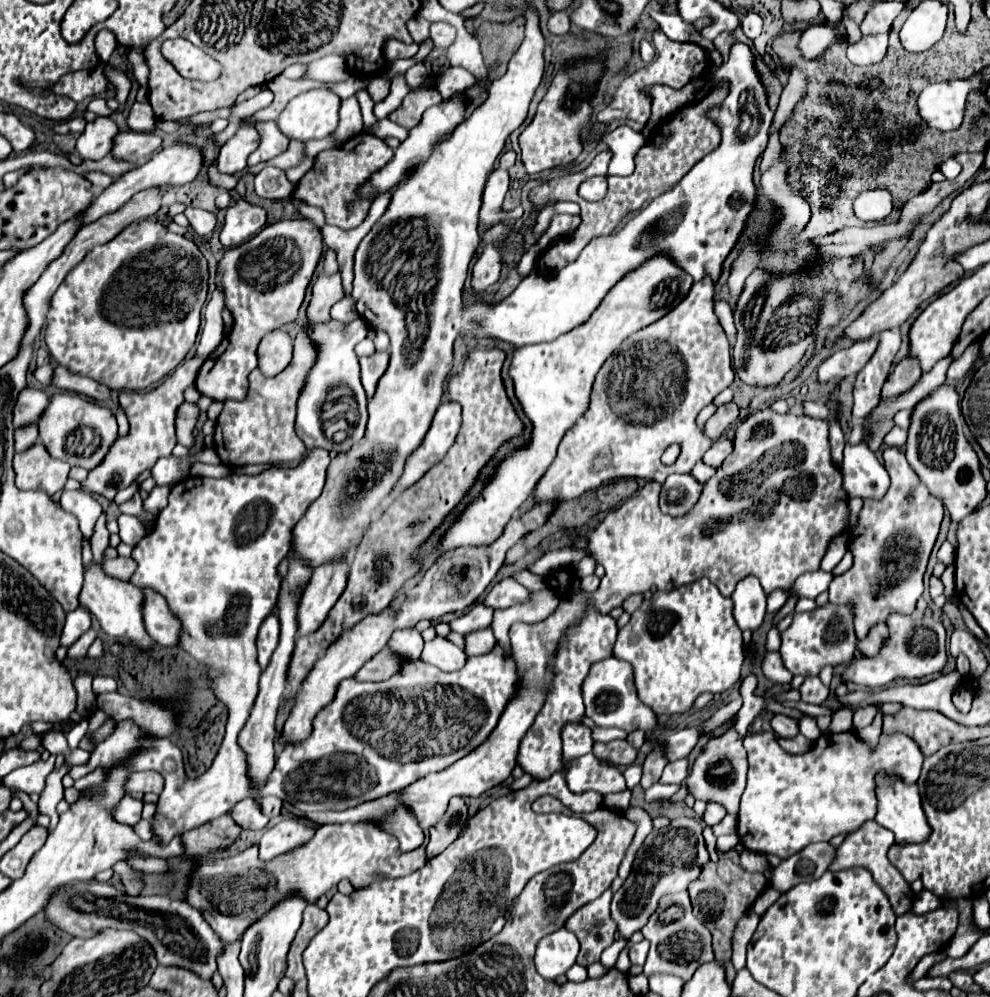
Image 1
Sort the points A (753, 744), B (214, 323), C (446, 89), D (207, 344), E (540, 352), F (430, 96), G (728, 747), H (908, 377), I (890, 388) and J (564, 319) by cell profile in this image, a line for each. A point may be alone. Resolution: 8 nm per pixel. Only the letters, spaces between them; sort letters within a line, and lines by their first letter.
A
B D
C
E
F
G
H I
J

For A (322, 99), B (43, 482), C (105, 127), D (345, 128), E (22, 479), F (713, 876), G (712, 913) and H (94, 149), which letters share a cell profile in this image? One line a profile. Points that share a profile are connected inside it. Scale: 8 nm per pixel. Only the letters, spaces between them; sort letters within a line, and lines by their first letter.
A
B E
C H
D
F G

